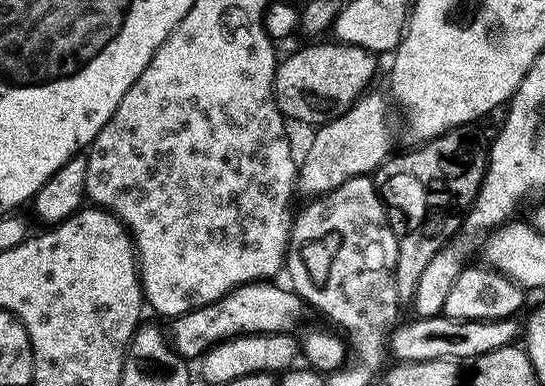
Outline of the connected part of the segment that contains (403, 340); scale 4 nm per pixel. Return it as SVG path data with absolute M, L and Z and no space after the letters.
M442 314L438 316L425 316L422 318L411 318L411 321L406 324L406 322L400 323L398 326L391 329L389 333L389 352L392 357L396 361L401 360L411 360L412 362L425 362L426 360L432 360L433 358L477 358L477 354L489 354L489 350L501 350L501 346L505 346L506 344L514 344L516 343L517 337L515 335L520 335L521 332L521 324L518 319L508 318L505 320L454 320L453 318L449 318L448 316L444 316Z

